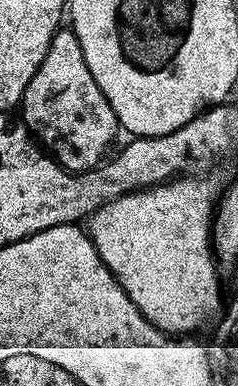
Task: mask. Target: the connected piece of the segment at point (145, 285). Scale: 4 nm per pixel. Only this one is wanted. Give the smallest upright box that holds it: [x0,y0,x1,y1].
[89,177,220,337]

